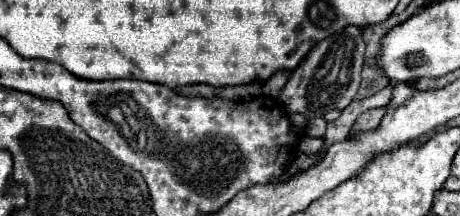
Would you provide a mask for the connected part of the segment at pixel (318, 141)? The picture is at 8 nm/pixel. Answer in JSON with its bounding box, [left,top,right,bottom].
[300,136,324,154]

